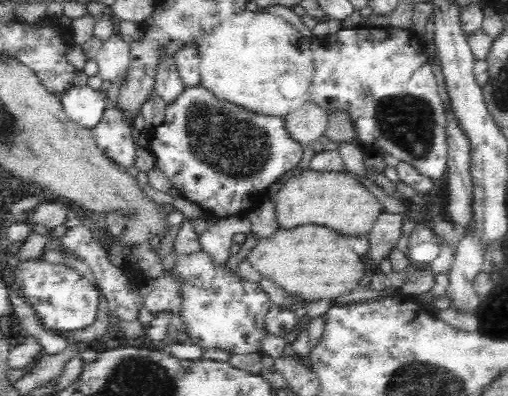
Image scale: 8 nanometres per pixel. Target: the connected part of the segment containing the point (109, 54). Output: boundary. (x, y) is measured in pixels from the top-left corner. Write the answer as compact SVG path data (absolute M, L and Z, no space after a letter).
M117 31L102 41L96 61L103 81L116 86L124 78L130 66L129 46Z

